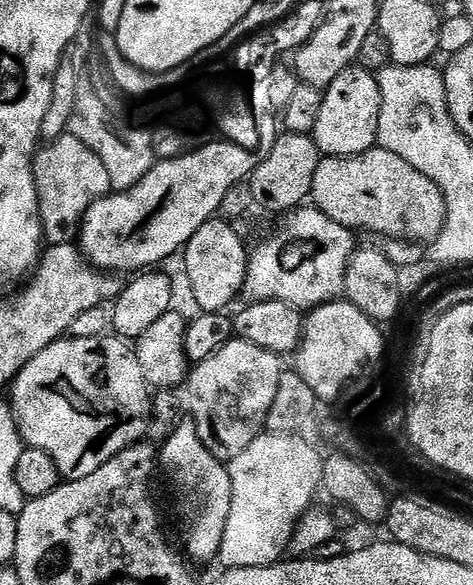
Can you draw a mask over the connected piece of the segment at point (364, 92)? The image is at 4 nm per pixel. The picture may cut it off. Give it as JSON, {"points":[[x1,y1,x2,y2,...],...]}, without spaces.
{"points":[[359,64,349,66,334,84,324,90,322,113,315,132,316,146,329,158,349,158,373,149,377,145,378,120,382,108,380,83,377,75]]}

